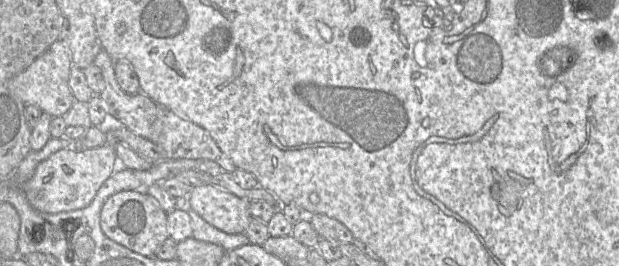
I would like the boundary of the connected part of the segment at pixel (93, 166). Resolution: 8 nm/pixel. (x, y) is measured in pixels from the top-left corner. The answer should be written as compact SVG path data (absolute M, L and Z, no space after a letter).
M116 122L107 123L107 142L94 149L71 151L61 149L42 161L33 176L24 184L23 191L30 205L37 211L57 214L79 210L88 206L102 184L120 167L116 156Z

